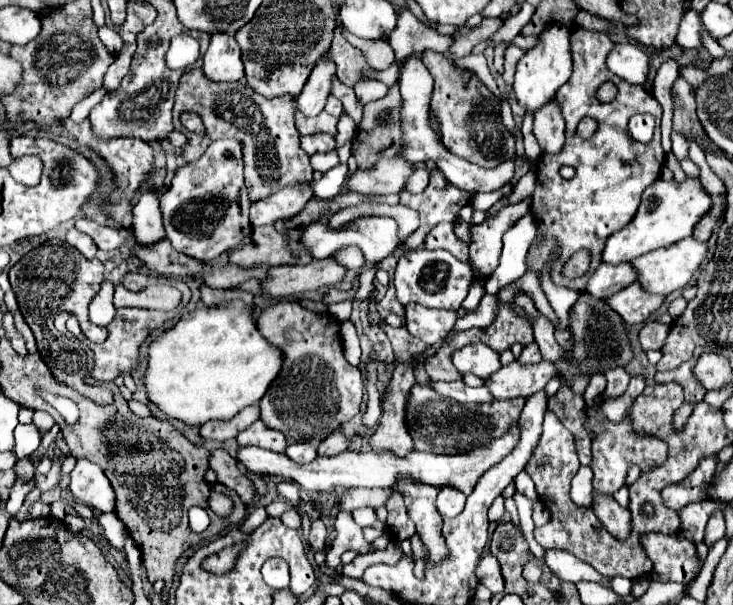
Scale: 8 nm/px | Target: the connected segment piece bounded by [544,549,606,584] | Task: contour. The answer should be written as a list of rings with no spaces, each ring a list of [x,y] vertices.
[[[550,549],[545,551],[544,562],[560,580],[568,580],[572,584],[578,584],[582,580],[592,580],[592,582],[602,582],[606,580],[596,574],[592,566],[586,566],[582,560],[563,550]]]

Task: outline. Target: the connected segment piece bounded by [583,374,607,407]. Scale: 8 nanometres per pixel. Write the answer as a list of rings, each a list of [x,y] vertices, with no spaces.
[[[597,374],[591,378],[583,394],[584,401],[588,407],[593,404],[594,398],[605,390],[606,384],[607,381],[604,374]]]

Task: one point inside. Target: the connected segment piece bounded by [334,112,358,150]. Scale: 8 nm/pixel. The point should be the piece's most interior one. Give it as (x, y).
(346, 126)

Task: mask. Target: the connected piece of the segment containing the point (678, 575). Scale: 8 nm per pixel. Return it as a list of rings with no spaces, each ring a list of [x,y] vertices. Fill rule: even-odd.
[[[656,534],[644,536],[644,550],[652,560],[652,580],[656,582],[692,582],[702,570],[704,560],[696,556],[694,542],[682,534]]]

